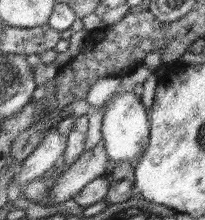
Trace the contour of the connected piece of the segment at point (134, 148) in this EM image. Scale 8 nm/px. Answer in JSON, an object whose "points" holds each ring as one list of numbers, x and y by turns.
{"points":[[133,91,115,92,103,106,101,140,104,140,104,148,106,148,108,158,116,163,129,160,131,164,140,160,149,139,149,118,140,97,136,96]]}

